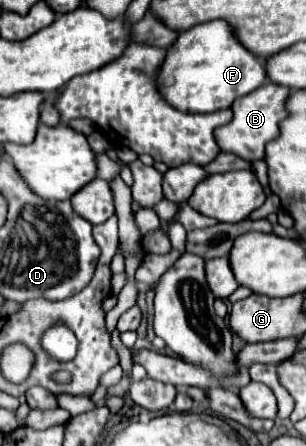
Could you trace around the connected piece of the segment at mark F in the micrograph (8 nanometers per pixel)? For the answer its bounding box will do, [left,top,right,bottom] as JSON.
[158,20,266,112]

